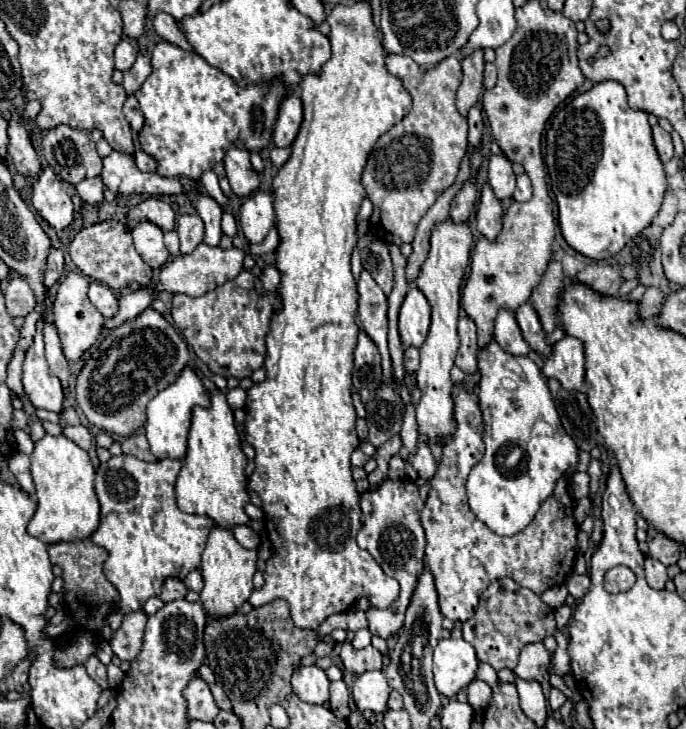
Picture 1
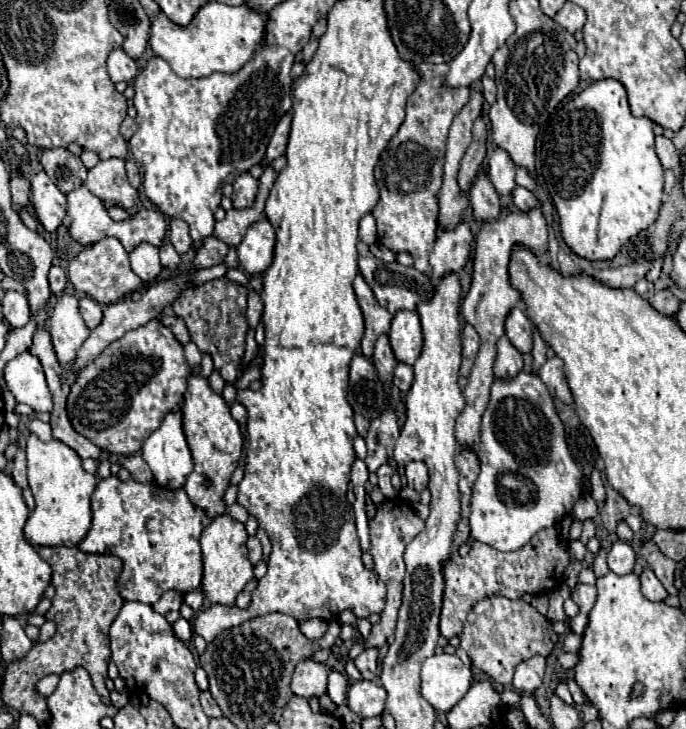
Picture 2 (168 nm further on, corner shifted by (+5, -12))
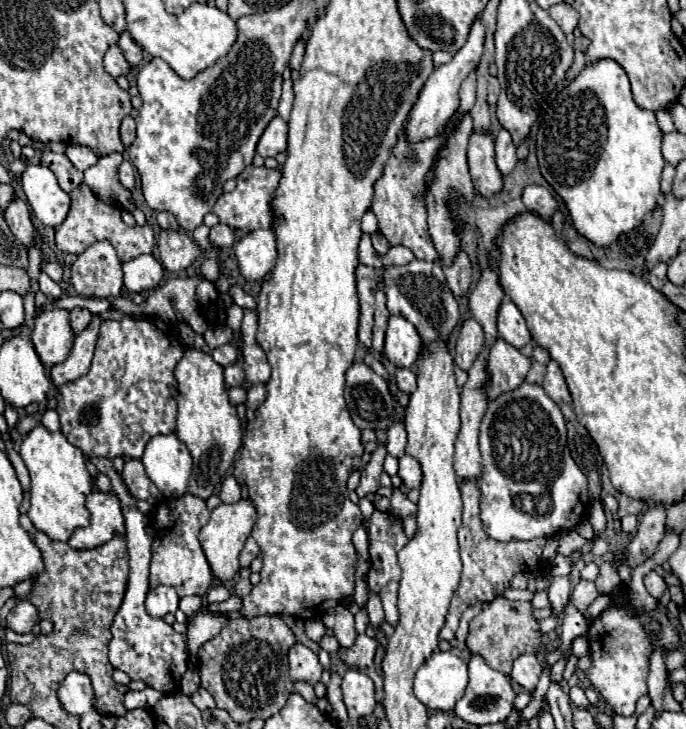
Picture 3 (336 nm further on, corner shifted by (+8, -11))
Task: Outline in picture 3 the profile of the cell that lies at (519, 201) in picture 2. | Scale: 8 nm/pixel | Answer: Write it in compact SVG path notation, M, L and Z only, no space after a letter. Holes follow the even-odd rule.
M530 185L530 187L526 187L524 195L522 195L522 201L524 201L524 205L526 205L528 211L532 211L532 213L544 217L544 219L550 219L554 215L554 211L558 209L558 201L542 185Z

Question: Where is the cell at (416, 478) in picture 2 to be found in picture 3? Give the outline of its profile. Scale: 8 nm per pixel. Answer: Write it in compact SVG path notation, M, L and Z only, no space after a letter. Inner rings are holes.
M410 455L400 457L398 475L400 475L402 483L404 483L408 489L420 489L420 483L422 483L422 469L420 469L420 463L418 463L414 457L410 457Z

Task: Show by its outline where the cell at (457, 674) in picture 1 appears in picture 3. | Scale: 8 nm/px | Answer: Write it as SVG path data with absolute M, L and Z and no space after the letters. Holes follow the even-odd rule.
M434 651L418 669L414 679L414 695L434 711L452 711L468 685L466 663L452 655Z

